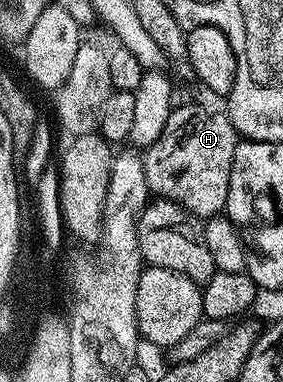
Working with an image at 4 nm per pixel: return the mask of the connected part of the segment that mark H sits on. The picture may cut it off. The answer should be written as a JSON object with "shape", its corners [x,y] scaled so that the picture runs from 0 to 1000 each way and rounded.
{"shape":[[[636,275],[604,283],[565,364],[512,393],[502,424],[523,490],[548,518],[625,526],[703,573],[774,565],[806,521],[841,346],[795,293],[753,296],[714,275]]]}

